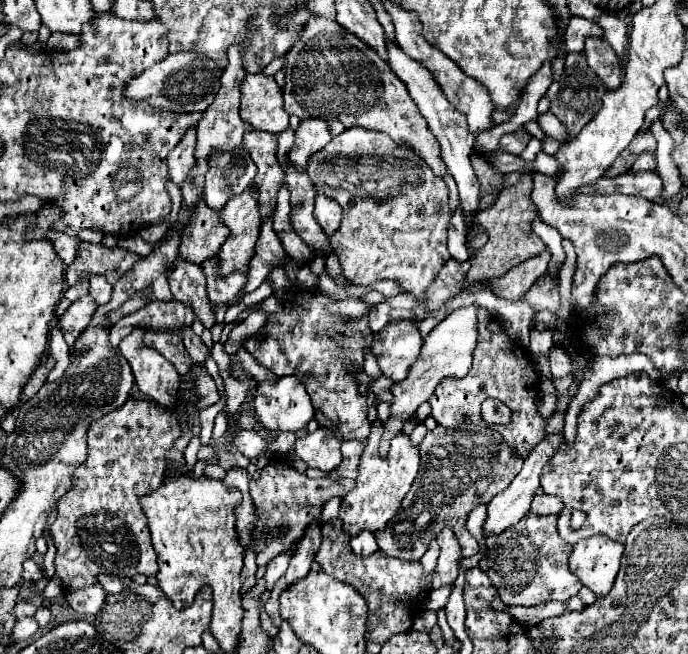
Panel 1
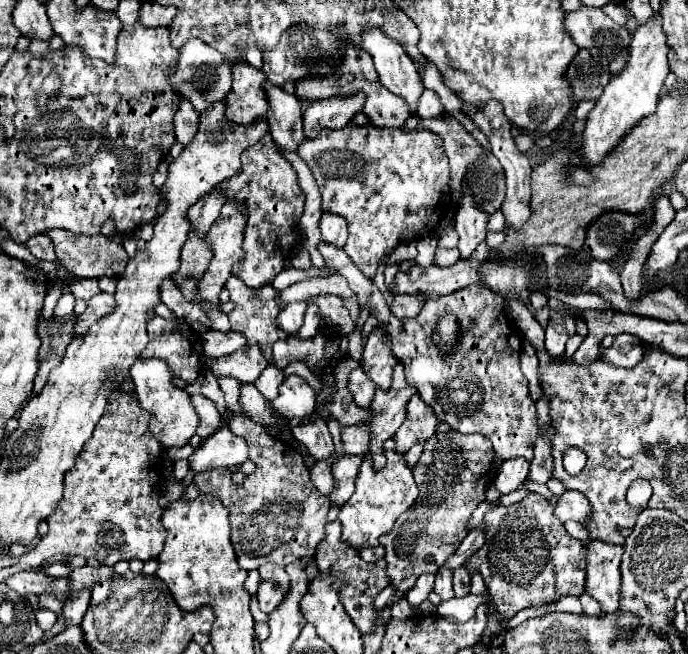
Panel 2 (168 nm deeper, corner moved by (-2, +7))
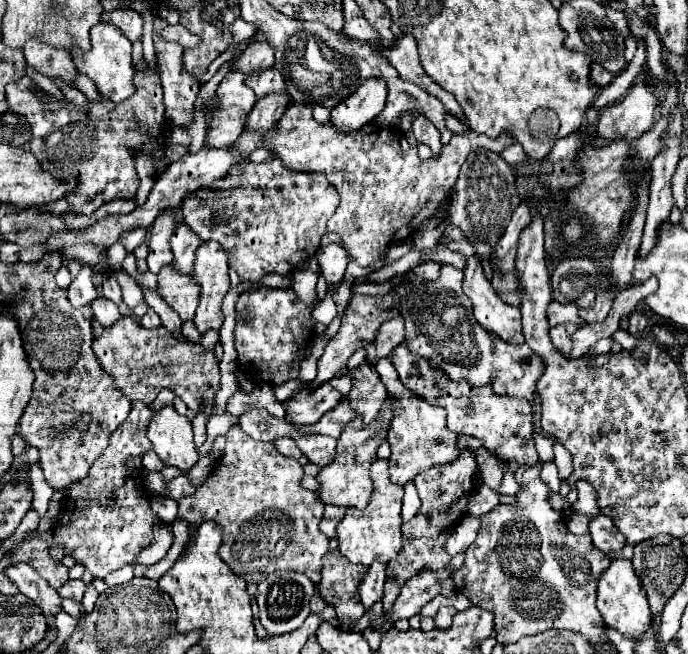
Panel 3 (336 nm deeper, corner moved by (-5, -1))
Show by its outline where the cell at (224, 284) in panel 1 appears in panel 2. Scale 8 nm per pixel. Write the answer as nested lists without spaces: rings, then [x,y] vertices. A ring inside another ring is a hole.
[[[232,275],[226,283],[226,289],[230,291],[230,301],[236,305],[234,311],[228,315],[230,317],[230,325],[234,331],[240,331],[246,335],[248,339],[248,345],[260,345],[262,347],[262,353],[264,357],[268,359],[268,363],[272,363],[272,345],[278,341],[278,339],[284,339],[288,337],[286,331],[282,331],[278,325],[276,325],[276,315],[280,313],[280,307],[276,303],[278,299],[278,291],[272,289],[270,285],[266,285],[264,289],[250,289],[242,279],[238,279],[236,275]]]

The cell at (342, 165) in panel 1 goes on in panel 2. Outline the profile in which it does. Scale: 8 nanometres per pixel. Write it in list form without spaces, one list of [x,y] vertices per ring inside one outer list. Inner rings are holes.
[[[346,125],[334,131],[322,131],[316,139],[306,139],[298,147],[298,155],[306,161],[316,177],[322,209],[338,213],[348,221],[348,241],[344,251],[360,271],[374,279],[380,259],[392,253],[398,245],[416,241],[418,237],[432,235],[444,219],[448,207],[448,159],[444,155],[442,139],[430,129],[376,129],[370,125]]]

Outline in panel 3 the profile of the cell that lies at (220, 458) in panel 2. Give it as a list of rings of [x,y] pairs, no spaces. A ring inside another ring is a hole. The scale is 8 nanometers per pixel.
[[[179,475],[179,477],[175,477],[175,479],[171,479],[171,481],[167,483],[167,493],[165,493],[165,497],[179,501],[181,497],[187,497],[187,495],[191,495],[191,493],[195,493],[195,487],[189,483],[189,477],[187,477],[187,475]]]

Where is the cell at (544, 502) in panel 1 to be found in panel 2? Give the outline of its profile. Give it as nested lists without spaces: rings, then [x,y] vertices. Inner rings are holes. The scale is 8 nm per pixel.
[[[564,491],[564,495],[560,495],[556,499],[556,507],[554,507],[554,515],[566,523],[566,521],[586,521],[588,519],[588,499],[584,495],[580,495],[578,491]]]

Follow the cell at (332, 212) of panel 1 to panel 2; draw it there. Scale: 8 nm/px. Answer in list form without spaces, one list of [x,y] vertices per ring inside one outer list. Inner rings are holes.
[[[322,211],[320,231],[322,231],[322,239],[326,243],[334,243],[338,247],[344,247],[348,231],[346,231],[346,219],[342,215],[332,215],[330,211]]]

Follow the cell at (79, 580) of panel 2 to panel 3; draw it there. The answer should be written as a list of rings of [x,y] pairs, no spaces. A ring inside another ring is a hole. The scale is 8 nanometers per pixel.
[[[69,579],[63,583],[63,587],[57,589],[57,593],[65,599],[73,599],[73,601],[81,601],[83,599],[83,593],[85,593],[87,585],[81,581],[81,579]]]

